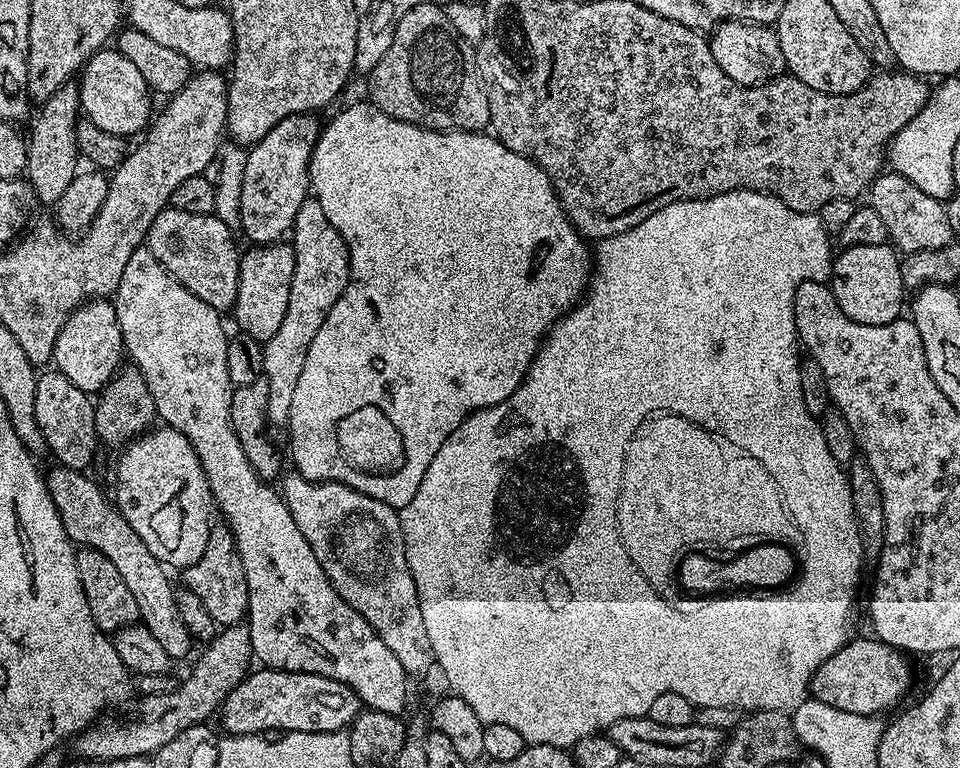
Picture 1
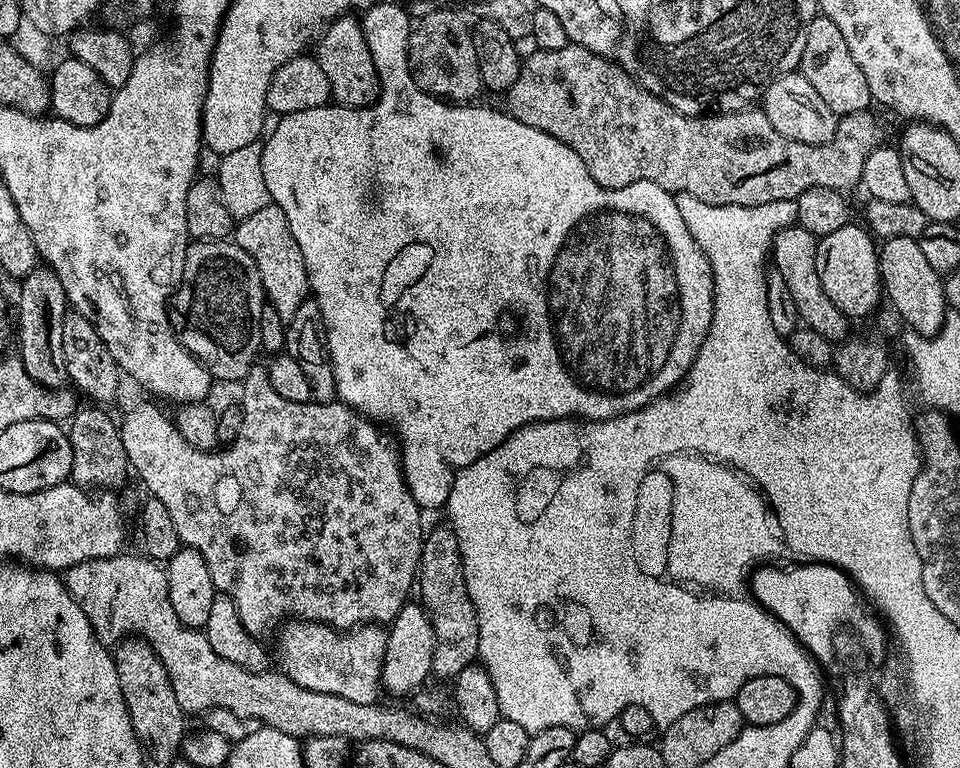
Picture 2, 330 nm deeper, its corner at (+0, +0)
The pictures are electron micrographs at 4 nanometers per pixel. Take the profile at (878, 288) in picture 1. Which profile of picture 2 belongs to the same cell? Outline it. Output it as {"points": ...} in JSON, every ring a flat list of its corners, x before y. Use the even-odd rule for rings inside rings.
{"points":[[849,222,842,230,819,237,818,247,823,253,820,281,822,290,826,290,826,298,830,298,846,317,870,315,879,306,880,296,882,300,880,254,872,233,867,227,859,228,856,222]]}

